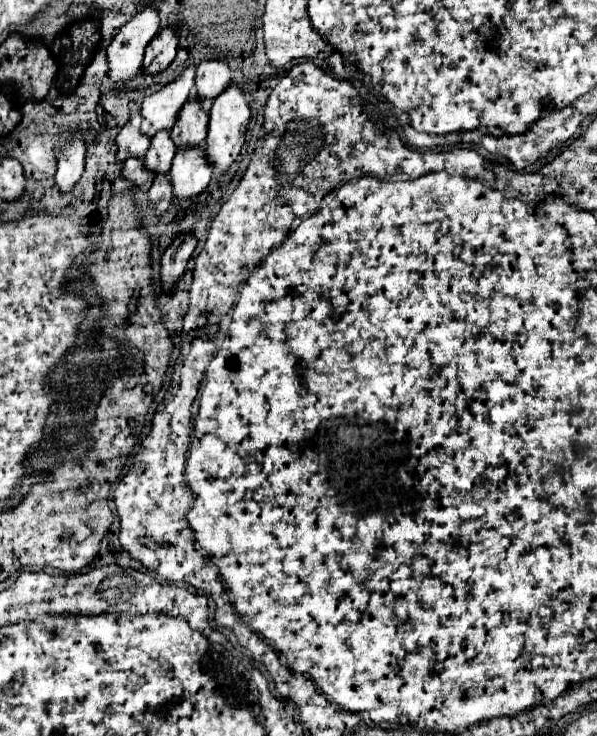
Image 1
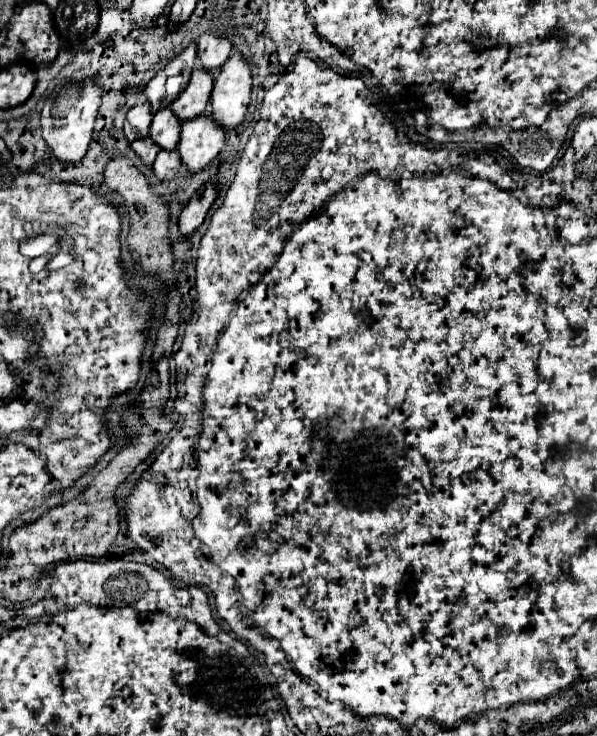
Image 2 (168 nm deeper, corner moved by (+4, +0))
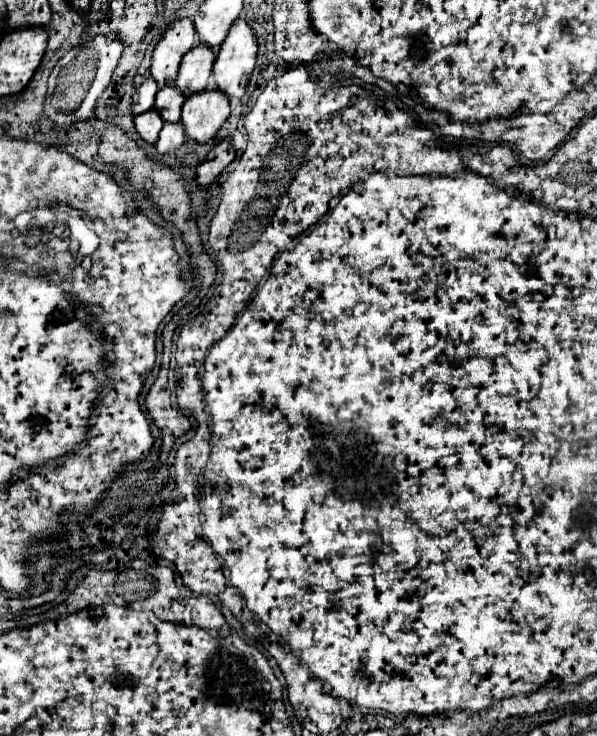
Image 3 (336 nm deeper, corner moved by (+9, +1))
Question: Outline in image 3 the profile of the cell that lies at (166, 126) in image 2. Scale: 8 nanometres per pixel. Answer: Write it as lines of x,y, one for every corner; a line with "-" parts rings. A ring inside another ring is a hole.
164,86
156,94
156,104
154,106
160,110
164,122
178,122
182,104
184,104
184,94
176,86

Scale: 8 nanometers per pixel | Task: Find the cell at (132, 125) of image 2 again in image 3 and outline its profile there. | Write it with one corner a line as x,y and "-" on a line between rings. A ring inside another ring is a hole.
144,78
140,88
134,94
134,114
140,114
144,110
150,110
154,106
154,98
158,92
158,84
154,78

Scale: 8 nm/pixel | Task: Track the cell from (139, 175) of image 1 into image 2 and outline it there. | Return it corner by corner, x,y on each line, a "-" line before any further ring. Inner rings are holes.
141,139
137,143
131,143
131,149
141,157
143,163
149,163
149,167
153,165
157,153
159,153
159,147
151,141
151,139

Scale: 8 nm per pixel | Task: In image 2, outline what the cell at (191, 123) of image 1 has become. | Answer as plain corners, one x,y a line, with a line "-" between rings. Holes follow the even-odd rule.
197,67
193,71
191,81
185,87
185,91
181,91
181,95
173,101
171,111
175,113
175,117
181,123
197,119
199,115
205,113
211,91
213,91
213,75
209,75
209,71
201,71
201,67

